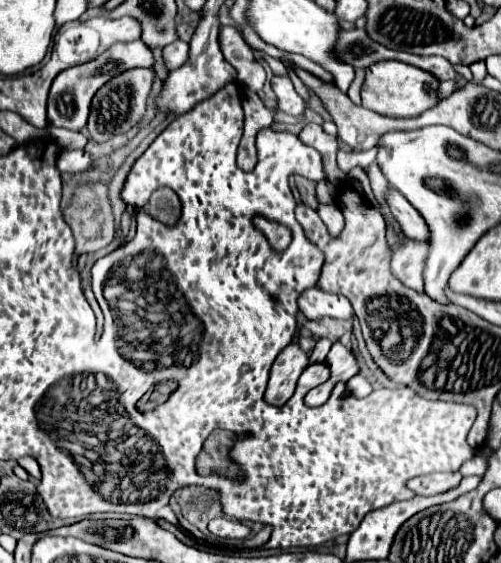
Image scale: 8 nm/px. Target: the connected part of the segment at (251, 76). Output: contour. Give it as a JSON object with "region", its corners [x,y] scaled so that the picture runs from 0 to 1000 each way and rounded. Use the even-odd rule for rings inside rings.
{"region":[[[445,46],[437,57],[437,78],[445,82],[449,107],[473,124],[477,146],[489,149],[497,160],[517,163],[529,149],[529,124],[509,107],[501,82],[481,67],[473,50]]]}

